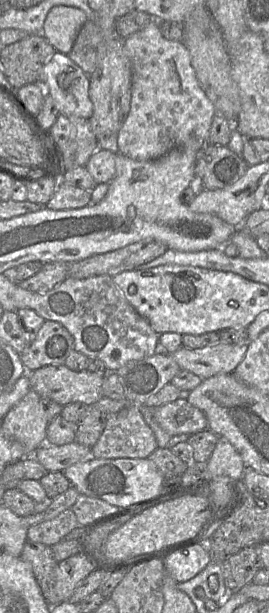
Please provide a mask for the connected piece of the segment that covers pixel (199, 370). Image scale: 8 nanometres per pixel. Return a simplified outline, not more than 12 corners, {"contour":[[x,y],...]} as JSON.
{"contour":[[219,342],[171,354],[202,380],[229,374],[248,345]]}

